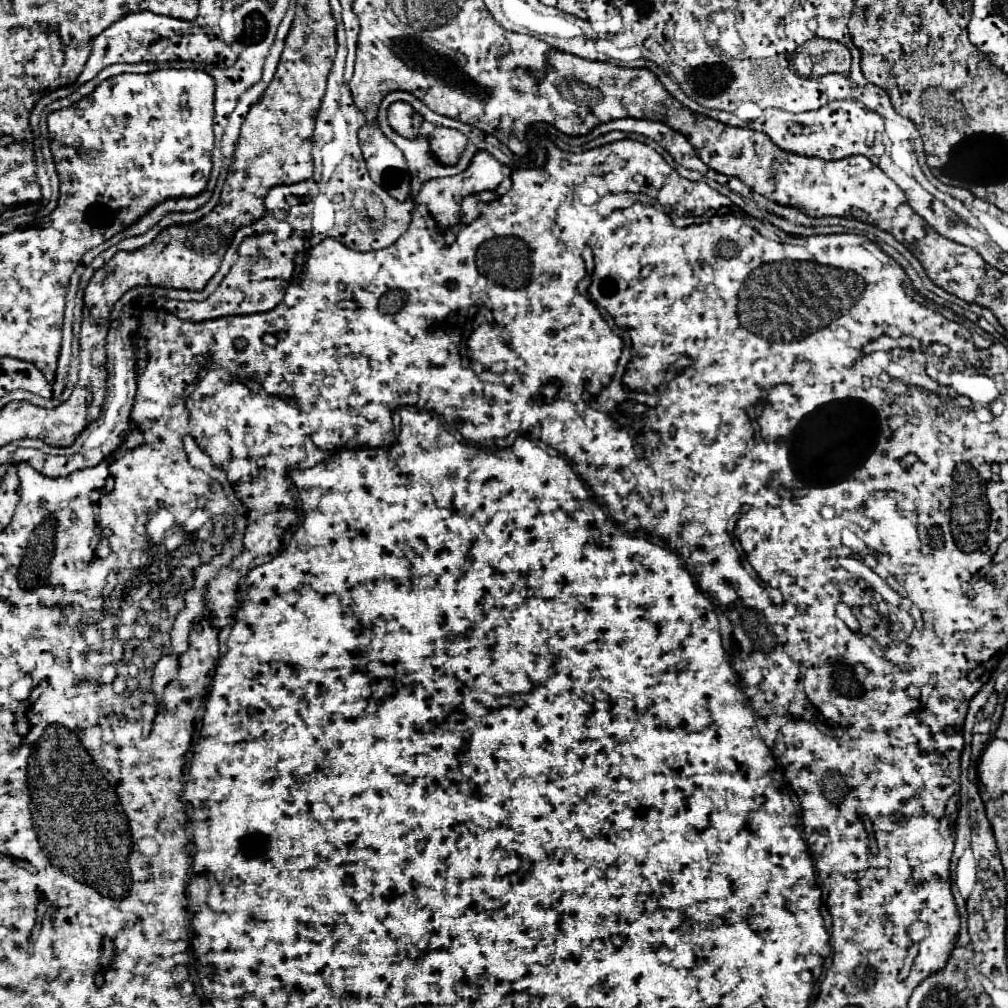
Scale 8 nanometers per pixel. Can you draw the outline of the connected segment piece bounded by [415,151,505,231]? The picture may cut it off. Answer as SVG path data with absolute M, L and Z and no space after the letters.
M477 151L469 163L469 167L459 173L459 175L453 175L453 177L441 177L441 179L431 179L427 183L423 183L419 195L417 195L417 203L425 203L431 211L431 215L435 217L437 221L437 227L439 231L447 231L451 229L453 225L459 223L461 219L461 213L459 213L459 201L465 197L465 195L471 195L471 193L479 193L479 191L495 191L497 185L503 181L503 165L493 159L491 153L487 151Z

